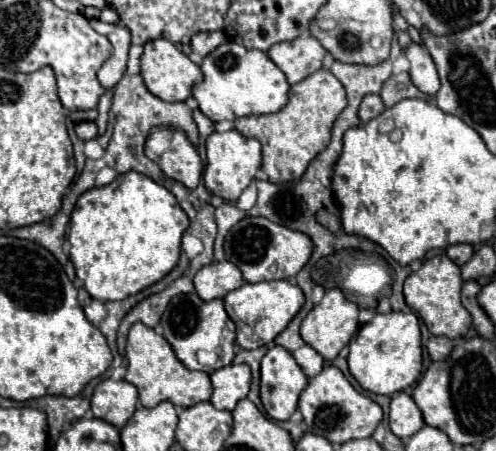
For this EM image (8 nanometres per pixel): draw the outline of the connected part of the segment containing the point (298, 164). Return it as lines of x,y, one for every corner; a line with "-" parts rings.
317,70
315,74
311,74
309,78
297,82
291,86
289,90
289,102
283,110
275,112
275,114
263,114
263,116
245,116
245,118
237,118
235,120
235,130
247,138
257,138
263,146
263,172
269,176
269,182
275,184
283,184
283,182
299,182
303,172
307,170
309,162
325,150
325,146
331,140
331,126
335,122
335,118
343,112
343,108
347,106
347,96
345,96
345,88
341,86
341,82
329,72
329,70

